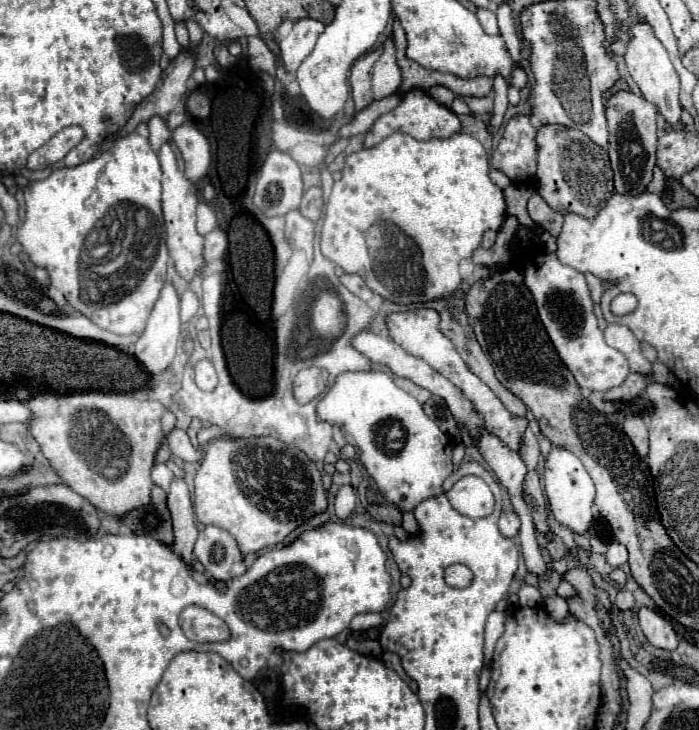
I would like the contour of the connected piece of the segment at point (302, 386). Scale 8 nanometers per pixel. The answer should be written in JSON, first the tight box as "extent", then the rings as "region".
{"extent":[293,367,329,403],"region":[[[319,367],[301,369],[293,381],[293,395],[297,403],[311,403],[315,397],[323,395],[329,383],[329,373]]]}

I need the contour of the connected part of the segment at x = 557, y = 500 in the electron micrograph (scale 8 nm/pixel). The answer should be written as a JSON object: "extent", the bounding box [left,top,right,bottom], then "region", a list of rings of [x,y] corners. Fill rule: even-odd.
{"extent":[545,447,595,533],"region":[[[553,447],[545,461],[545,493],[549,499],[549,507],[555,519],[567,525],[575,533],[585,533],[593,519],[593,499],[595,499],[595,485],[581,465],[581,461],[565,447]]]}

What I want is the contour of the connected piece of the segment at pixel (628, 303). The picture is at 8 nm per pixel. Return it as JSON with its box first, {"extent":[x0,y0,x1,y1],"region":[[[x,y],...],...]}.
{"extent":[611,293,637,315],"region":[[[621,293],[611,301],[613,315],[627,315],[635,311],[635,307],[637,307],[637,297],[633,297],[633,293]]]}

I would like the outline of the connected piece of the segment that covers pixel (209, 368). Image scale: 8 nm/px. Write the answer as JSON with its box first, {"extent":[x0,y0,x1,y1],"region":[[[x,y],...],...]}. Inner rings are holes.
{"extent":[193,359,217,391],"region":[[[201,359],[199,363],[195,363],[193,367],[195,373],[195,383],[199,389],[203,391],[211,391],[217,385],[217,373],[213,369],[213,363],[209,359]]]}

